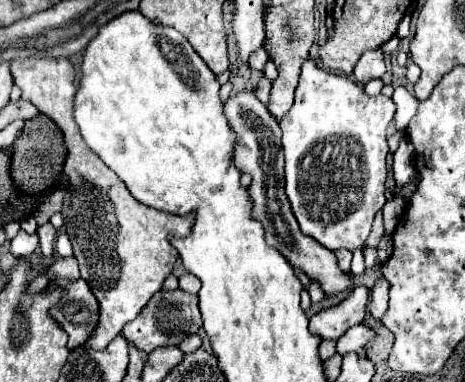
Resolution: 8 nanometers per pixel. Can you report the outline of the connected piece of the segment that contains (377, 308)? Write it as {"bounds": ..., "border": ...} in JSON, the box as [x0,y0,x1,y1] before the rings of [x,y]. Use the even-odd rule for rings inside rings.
{"bounds":[368,277,390,319],"border":[[[384,277],[376,279],[376,283],[372,287],[372,293],[370,293],[370,305],[368,305],[368,311],[372,313],[372,317],[382,319],[382,315],[386,313],[386,309],[388,309],[388,291],[390,291],[390,283]]]}

